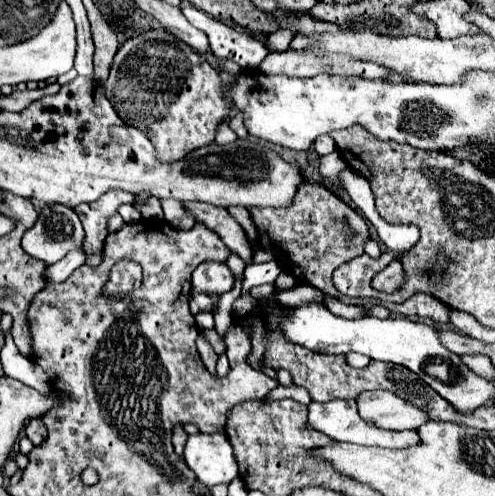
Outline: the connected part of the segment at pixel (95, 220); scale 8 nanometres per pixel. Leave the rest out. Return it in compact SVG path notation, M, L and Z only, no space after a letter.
M112 190L104 196L100 196L96 202L90 204L80 204L76 206L76 214L82 220L82 226L86 230L86 242L84 242L84 252L88 256L100 254L104 238L108 236L108 220L118 212L118 208L124 202L134 200L132 194L122 192L122 190Z

